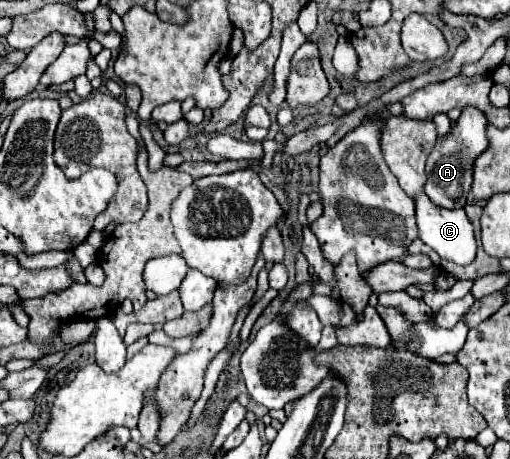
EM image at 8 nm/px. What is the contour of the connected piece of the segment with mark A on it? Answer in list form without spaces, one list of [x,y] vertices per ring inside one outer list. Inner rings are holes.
[[[474,106],[462,108],[460,118],[454,122],[450,132],[446,136],[438,138],[438,142],[426,162],[426,184],[424,184],[424,192],[428,194],[428,198],[434,204],[438,204],[442,208],[464,208],[470,186],[472,186],[474,158],[478,158],[478,154],[482,154],[482,150],[486,150],[486,146],[488,146],[488,138],[486,138],[488,124],[490,124],[490,120],[482,110],[478,110]]]

